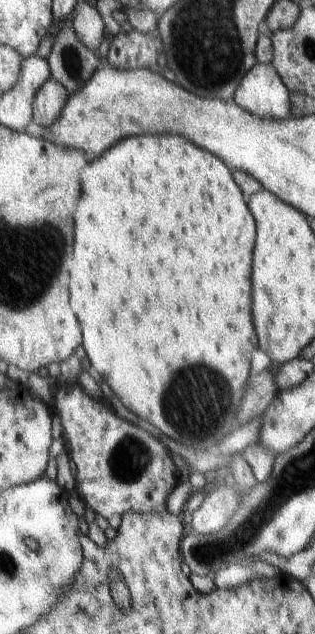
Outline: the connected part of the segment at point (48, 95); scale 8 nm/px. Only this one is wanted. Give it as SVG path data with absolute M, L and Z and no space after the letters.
M52 77L47 80L36 93L32 105L33 120L40 126L50 126L61 113L66 99L67 90Z

